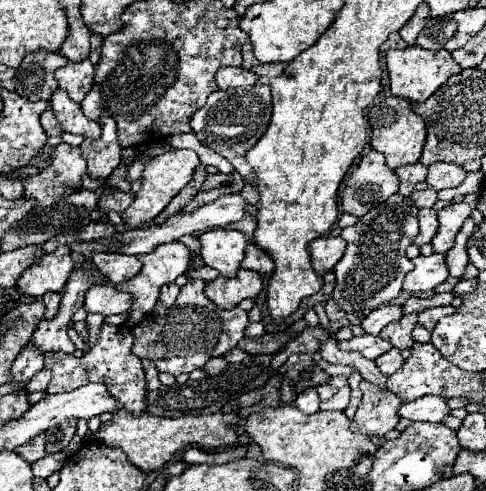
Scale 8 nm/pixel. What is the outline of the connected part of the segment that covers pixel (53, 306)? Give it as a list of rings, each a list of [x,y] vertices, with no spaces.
[[[49,292],[49,294],[45,294],[41,300],[43,300],[45,306],[47,306],[47,310],[45,310],[45,318],[53,318],[53,316],[57,314],[57,308],[59,308],[59,302],[61,302],[61,294],[57,294],[57,292]]]

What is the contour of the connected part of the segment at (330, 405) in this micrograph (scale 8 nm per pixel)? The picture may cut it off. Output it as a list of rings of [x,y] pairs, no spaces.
[[[349,386],[341,388],[331,400],[327,402],[321,402],[321,410],[345,410],[347,404],[349,404]]]

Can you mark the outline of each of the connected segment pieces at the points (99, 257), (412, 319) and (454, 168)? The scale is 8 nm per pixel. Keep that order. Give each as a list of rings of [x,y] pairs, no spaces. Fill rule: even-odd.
[[[95,252],[93,264],[97,270],[101,270],[113,284],[127,282],[141,270],[141,262],[137,256],[117,254],[117,252]]]
[[[405,314],[401,320],[387,324],[381,330],[381,338],[389,340],[395,348],[403,350],[403,348],[411,348],[413,346],[413,338],[411,338],[411,330],[417,324],[417,314]]]
[[[439,162],[439,164],[431,164],[429,166],[429,174],[427,174],[427,184],[433,190],[443,190],[443,188],[453,188],[459,186],[465,180],[467,172],[463,168],[459,168],[457,164],[449,164],[449,162]]]

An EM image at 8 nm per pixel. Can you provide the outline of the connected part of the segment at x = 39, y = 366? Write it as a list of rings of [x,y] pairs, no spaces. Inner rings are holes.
[[[29,344],[27,348],[23,348],[21,356],[13,362],[13,368],[11,368],[11,382],[19,382],[21,384],[21,388],[15,388],[13,394],[25,390],[25,384],[39,370],[43,370],[43,354],[37,352],[37,348],[33,344]]]

